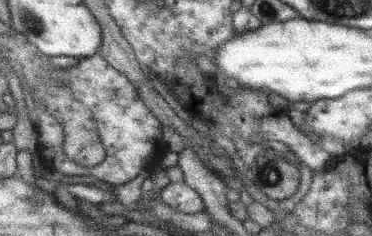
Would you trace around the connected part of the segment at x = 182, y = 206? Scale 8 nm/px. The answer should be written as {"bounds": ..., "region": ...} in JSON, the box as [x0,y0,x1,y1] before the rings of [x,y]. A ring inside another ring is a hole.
{"bounds":[159,182,205,214],"region":[[[169,182],[160,189],[159,198],[173,210],[182,213],[191,214],[205,209],[198,193],[184,182]]]}

